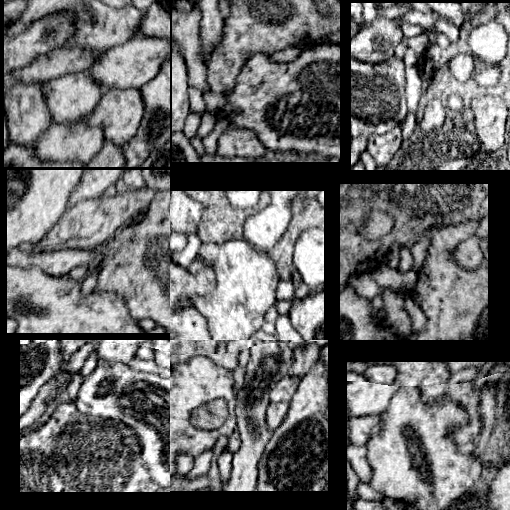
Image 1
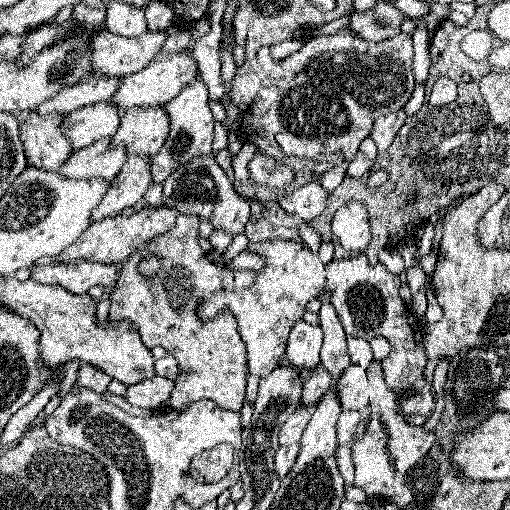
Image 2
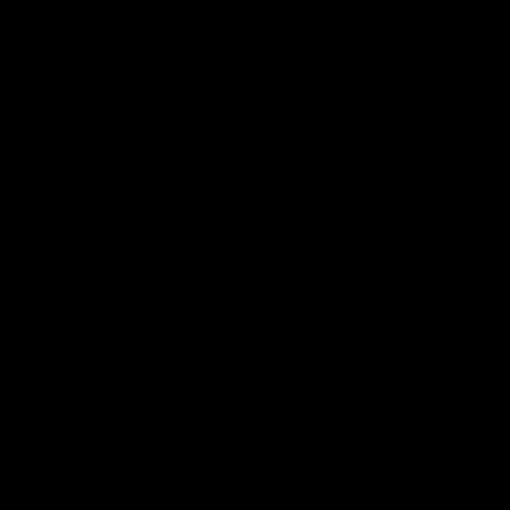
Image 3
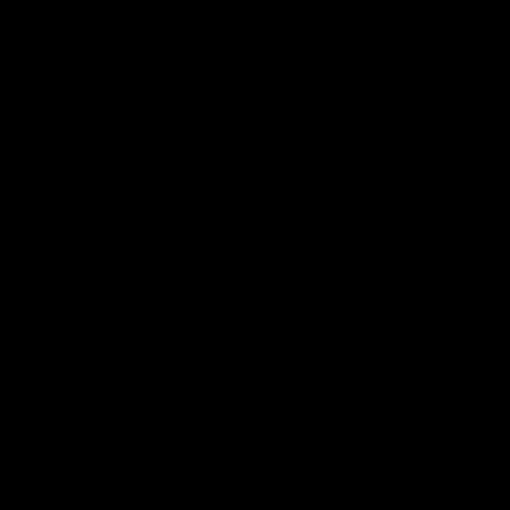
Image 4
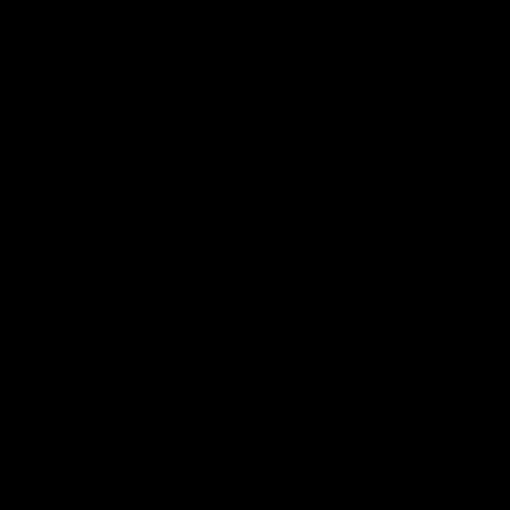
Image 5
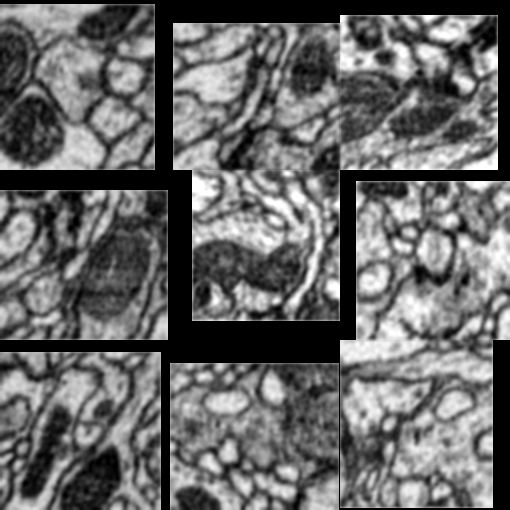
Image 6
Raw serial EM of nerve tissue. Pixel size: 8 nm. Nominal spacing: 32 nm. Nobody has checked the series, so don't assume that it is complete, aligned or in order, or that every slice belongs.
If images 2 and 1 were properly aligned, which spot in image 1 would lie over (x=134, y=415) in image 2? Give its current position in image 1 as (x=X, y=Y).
(x=166, y=376)

